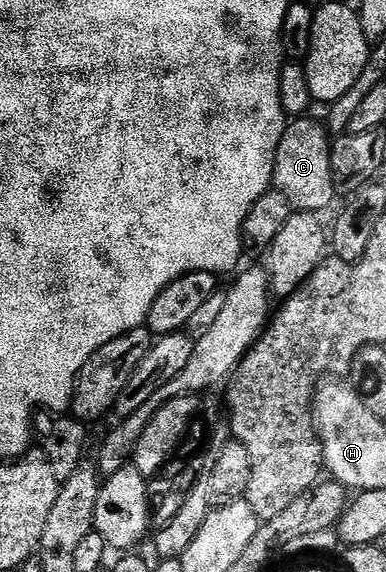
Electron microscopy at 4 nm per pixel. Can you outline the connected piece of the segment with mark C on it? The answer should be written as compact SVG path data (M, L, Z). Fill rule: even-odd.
M308 115L292 120L281 135L281 143L275 156L274 192L285 195L292 210L301 213L322 214L337 200L333 183L333 163L331 162L332 134L322 120L314 121Z

